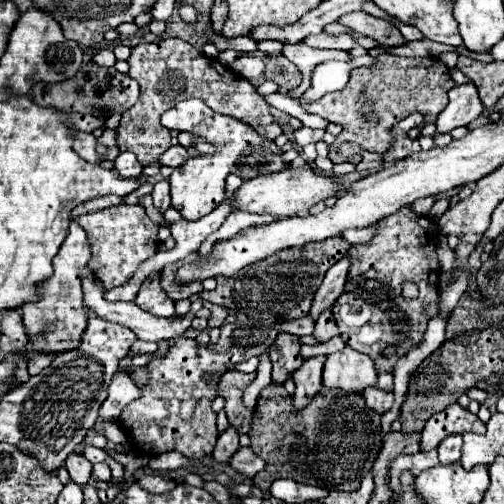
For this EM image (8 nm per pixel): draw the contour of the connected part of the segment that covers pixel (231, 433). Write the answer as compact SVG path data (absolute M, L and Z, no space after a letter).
M226 427L224 433L220 433L216 449L212 453L212 457L216 461L228 461L236 451L238 451L238 431L234 431L232 427Z

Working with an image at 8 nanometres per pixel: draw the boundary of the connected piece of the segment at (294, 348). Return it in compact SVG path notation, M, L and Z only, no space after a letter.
M280 333L276 337L276 341L270 345L268 355L270 361L274 365L272 369L272 381L274 383L284 383L286 377L298 369L302 365L302 357L300 357L300 347L302 343L298 341L298 335L290 335L290 333Z

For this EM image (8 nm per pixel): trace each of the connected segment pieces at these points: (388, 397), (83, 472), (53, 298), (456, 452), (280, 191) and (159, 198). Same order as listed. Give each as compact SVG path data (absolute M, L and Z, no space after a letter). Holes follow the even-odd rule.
M366 387L364 397L366 397L366 405L378 413L386 413L394 403L394 393L378 387Z
M72 453L68 455L66 459L66 469L70 473L70 479L74 483L78 483L80 487L84 487L90 479L90 473L92 473L92 463L82 455L82 453Z
M70 221L68 237L62 243L62 249L54 257L54 275L42 283L38 283L40 299L36 303L26 303L20 307L22 319L30 339L34 341L34 351L54 353L54 351L68 351L78 347L80 337L86 329L86 311L82 307L82 289L80 289L80 273L90 261L90 249L86 241L86 231L76 221ZM50 321L50 329L46 323Z
M450 435L438 445L440 463L456 463L460 461L460 447L462 447L462 435Z
M286 169L280 173L260 175L256 179L242 181L242 185L232 195L234 211L248 211L256 215L274 215L274 217L290 217L290 215L306 215L312 205L324 201L330 195L338 193L338 185L324 175L316 175L312 169Z
M163 179L154 185L152 192L155 207L164 213L171 206L170 184L168 179Z

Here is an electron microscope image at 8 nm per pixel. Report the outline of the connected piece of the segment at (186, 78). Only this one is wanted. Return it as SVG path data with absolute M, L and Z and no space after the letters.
M170 37L158 43L136 45L132 49L128 65L128 75L140 85L140 99L132 109L124 111L122 115L118 127L118 147L120 151L132 151L142 165L156 163L162 151L170 147L172 137L170 131L162 127L160 117L166 109L174 107L174 103L188 97L200 97L216 113L232 115L252 125L266 139L276 139L282 133L282 127L274 121L274 117L268 111L268 103L264 101L264 97L256 95L254 85L250 81L232 73L230 69L224 69L216 59L204 57L184 39Z

